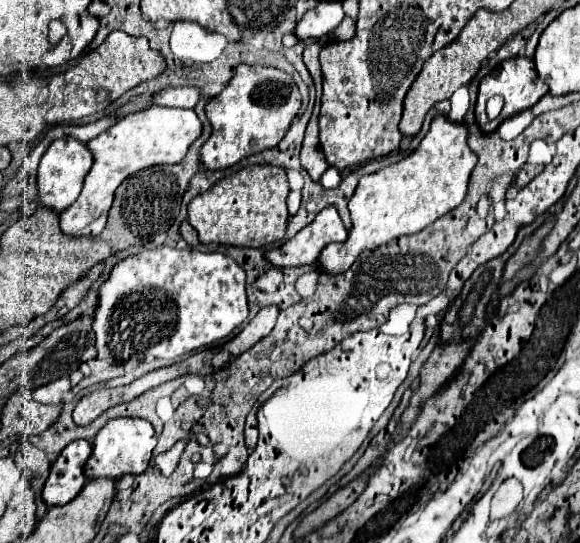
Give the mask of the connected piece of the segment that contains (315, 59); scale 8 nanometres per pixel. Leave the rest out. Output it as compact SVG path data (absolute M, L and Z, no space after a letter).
M311 43L311 45L307 45L307 49L305 49L305 53L303 53L303 63L307 65L307 69L309 69L309 73L313 75L313 79L321 79L319 51L321 51L321 43Z

